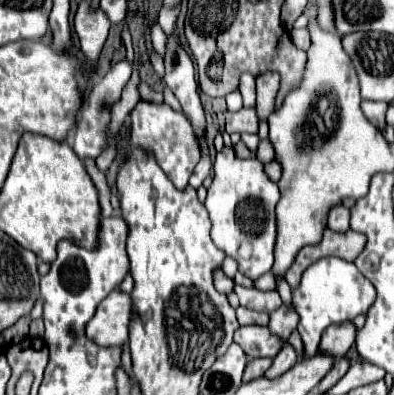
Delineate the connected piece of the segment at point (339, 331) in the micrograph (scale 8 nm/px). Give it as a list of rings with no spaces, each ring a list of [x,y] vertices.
[[[345,323],[345,325],[331,325],[329,329],[325,329],[321,343],[319,343],[319,351],[317,353],[325,353],[333,359],[345,357],[345,353],[351,349],[353,341],[355,341],[355,327],[353,323]]]

